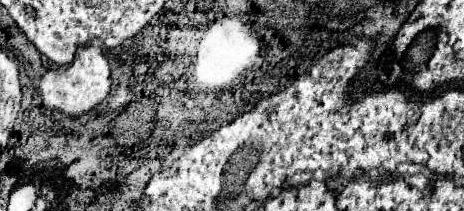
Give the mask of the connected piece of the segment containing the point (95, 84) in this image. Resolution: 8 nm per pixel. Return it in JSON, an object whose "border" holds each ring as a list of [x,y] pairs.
{"border":[[[97,43],[81,47],[75,55],[75,61],[69,67],[49,69],[43,75],[41,85],[39,85],[43,105],[57,109],[73,119],[79,119],[85,113],[89,113],[91,109],[95,109],[109,95],[109,89],[111,89],[111,67],[109,67],[107,57],[103,55],[101,45],[97,45]]]}

